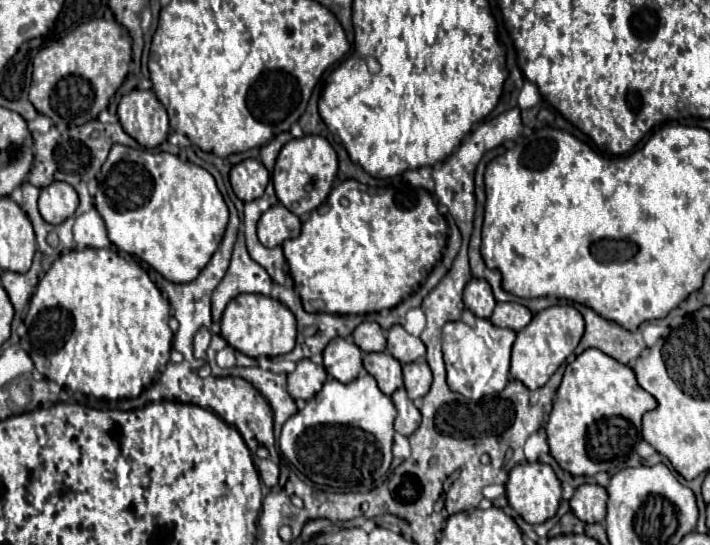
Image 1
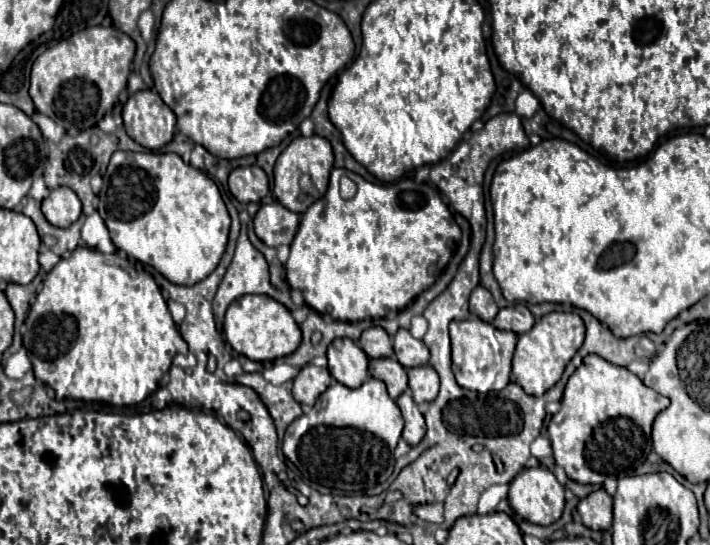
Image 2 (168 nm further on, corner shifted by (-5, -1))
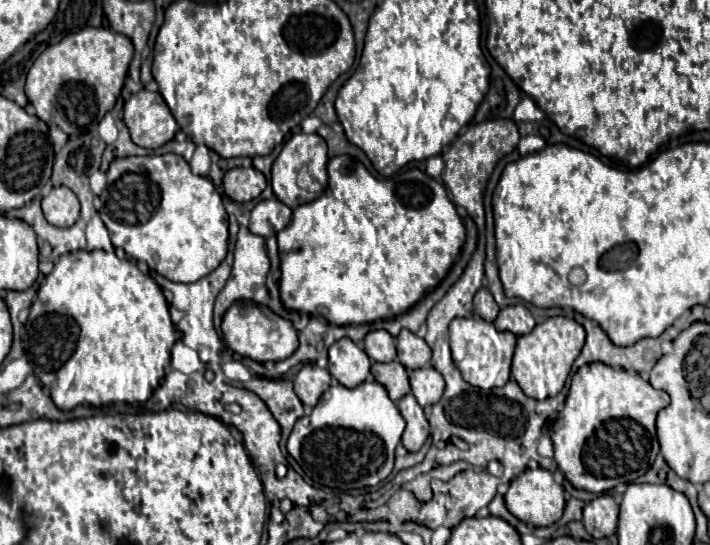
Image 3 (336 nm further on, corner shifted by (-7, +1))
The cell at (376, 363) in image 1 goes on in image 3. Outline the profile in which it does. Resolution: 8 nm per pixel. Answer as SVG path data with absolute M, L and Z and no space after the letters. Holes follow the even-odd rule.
M394 360L394 362L374 362L372 364L372 376L382 386L386 386L386 390L388 390L388 394L394 402L410 392L408 372L398 360Z

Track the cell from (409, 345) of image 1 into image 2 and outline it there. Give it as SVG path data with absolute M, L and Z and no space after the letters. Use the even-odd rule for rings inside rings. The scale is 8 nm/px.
M398 330L394 336L394 354L404 368L416 368L428 362L428 348L408 330Z

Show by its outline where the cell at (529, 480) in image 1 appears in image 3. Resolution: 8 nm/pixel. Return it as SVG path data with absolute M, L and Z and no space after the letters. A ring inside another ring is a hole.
M528 468L520 476L516 476L510 482L510 488L508 488L504 500L506 500L506 508L518 520L522 520L526 524L534 524L534 526L552 526L554 522L558 522L562 518L562 512L564 512L564 490L554 480L552 472L548 472L544 468L536 468L536 470Z

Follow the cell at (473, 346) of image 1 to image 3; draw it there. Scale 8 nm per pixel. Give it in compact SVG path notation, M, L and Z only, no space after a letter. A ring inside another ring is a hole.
M478 316L454 318L450 322L450 348L452 360L468 384L476 388L496 388L510 380L510 364L516 348L516 336L512 332L500 332L494 324Z

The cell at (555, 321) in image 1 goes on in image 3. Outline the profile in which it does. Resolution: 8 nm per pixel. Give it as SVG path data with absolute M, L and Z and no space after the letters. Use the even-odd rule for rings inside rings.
M552 316L542 324L536 324L530 334L518 336L514 362L512 362L512 378L520 384L524 394L534 400L556 396L566 384L570 368L584 346L584 338L586 332L582 324L578 324L568 316Z

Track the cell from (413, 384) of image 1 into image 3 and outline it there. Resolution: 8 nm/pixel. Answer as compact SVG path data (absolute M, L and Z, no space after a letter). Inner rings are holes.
M426 366L410 372L410 386L420 406L432 406L442 398L444 378L436 368Z

